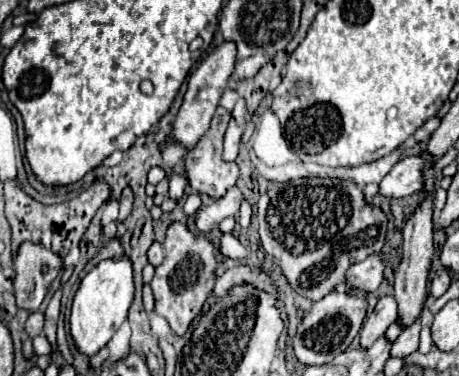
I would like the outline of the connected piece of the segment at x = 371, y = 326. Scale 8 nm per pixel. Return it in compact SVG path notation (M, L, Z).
M393 296L380 297L374 311L364 319L360 337L362 347L370 347L378 337L386 333L386 329L396 321L398 317L398 306Z

